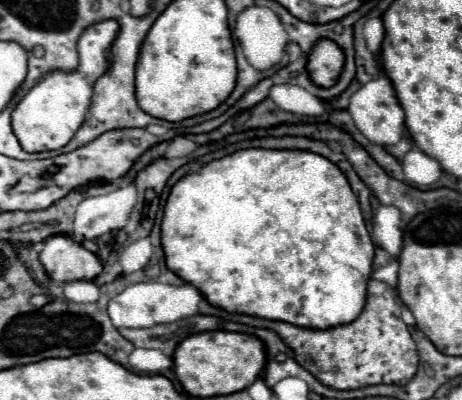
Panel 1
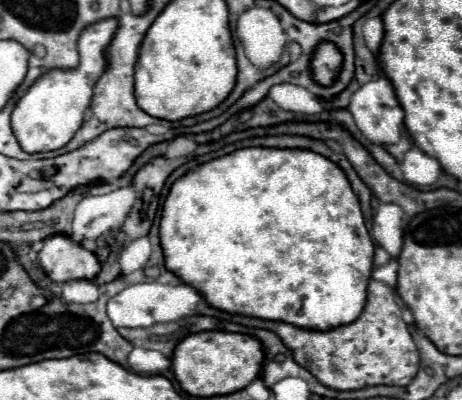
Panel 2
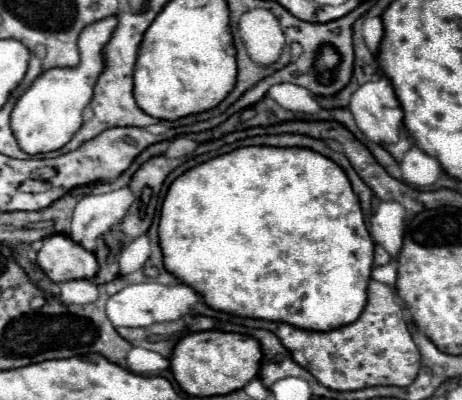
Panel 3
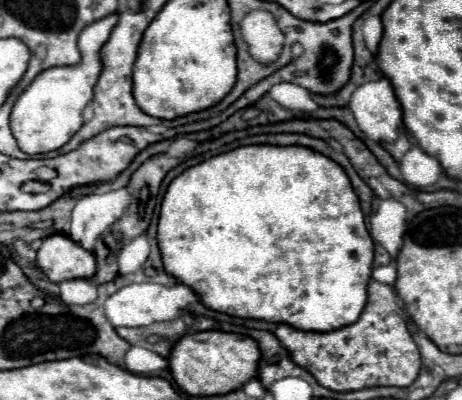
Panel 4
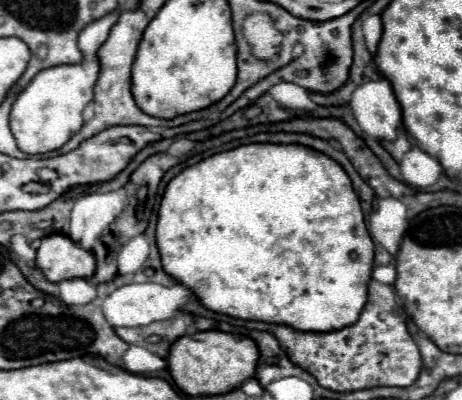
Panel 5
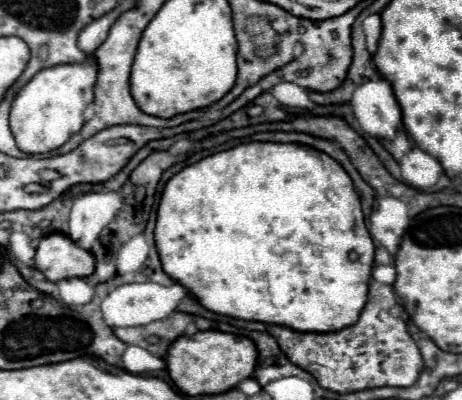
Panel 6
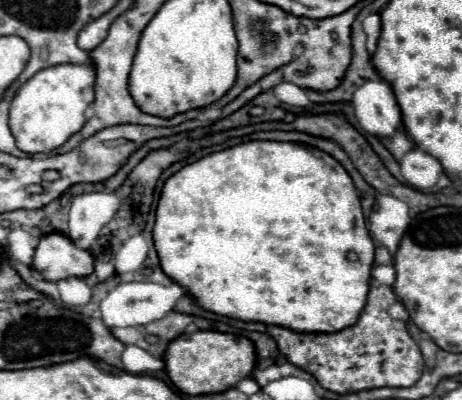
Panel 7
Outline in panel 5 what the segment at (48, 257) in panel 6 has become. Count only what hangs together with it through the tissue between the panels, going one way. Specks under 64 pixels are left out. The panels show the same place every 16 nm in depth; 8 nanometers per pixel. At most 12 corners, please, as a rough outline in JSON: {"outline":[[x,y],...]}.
{"outline":[[64,234],[42,238],[36,266],[50,282],[90,278],[92,252]]}

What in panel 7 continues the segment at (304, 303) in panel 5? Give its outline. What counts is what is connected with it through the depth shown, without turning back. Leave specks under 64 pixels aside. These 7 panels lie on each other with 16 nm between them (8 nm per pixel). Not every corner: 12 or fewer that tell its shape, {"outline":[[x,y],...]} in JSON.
{"outline":[[326,152],[170,176],[154,246],[210,312],[356,324],[374,242]]}

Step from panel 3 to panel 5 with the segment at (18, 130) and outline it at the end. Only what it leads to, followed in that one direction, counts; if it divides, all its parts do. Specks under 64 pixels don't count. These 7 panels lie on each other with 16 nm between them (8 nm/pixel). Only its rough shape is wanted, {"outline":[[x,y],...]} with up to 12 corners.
{"outline":[[118,12],[78,36],[84,60],[42,70],[10,112],[18,148],[44,154],[80,128]]}

